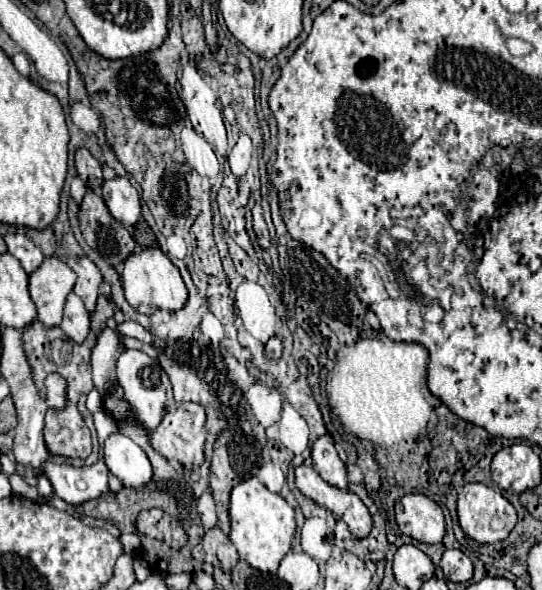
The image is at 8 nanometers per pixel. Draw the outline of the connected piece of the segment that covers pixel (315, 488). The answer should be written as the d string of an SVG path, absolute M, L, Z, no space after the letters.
M297 466L295 468L295 484L297 488L311 498L317 506L327 508L335 518L343 520L353 536L365 538L371 532L371 514L365 504L353 492L343 492L331 484L327 484L313 466Z

